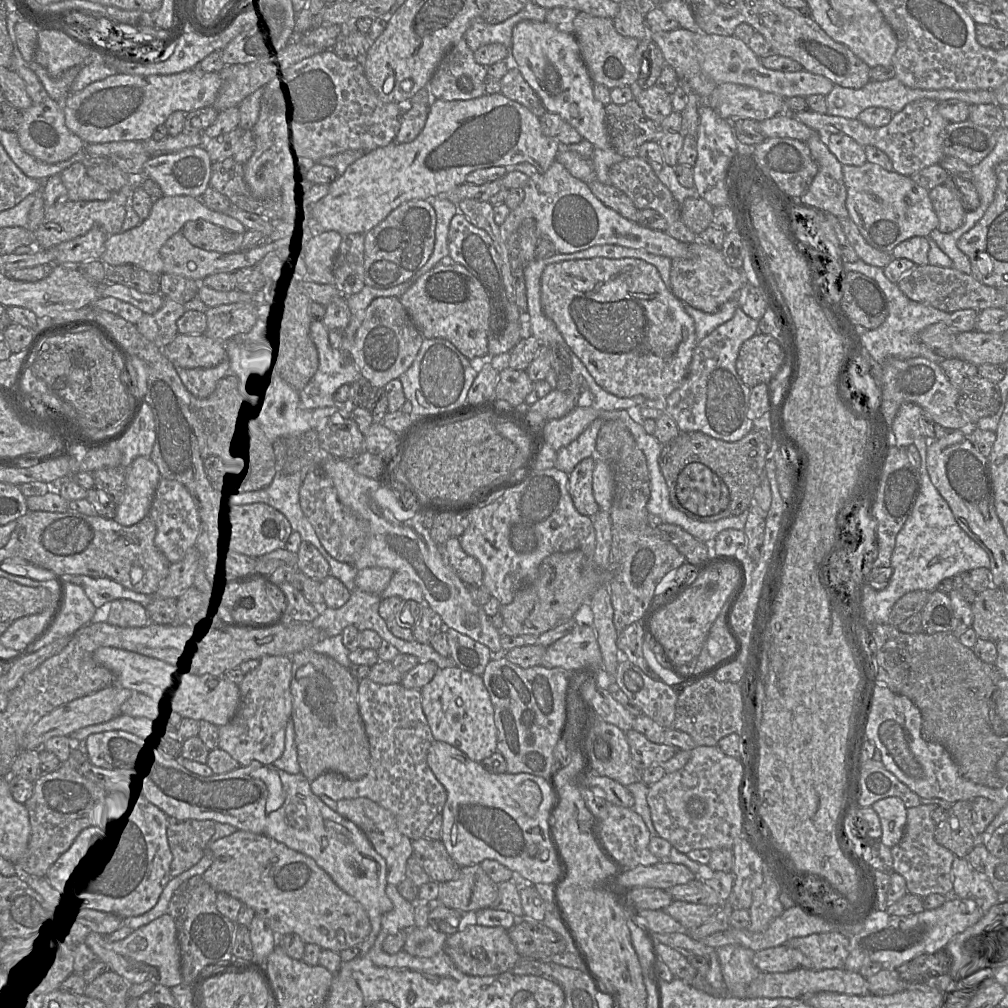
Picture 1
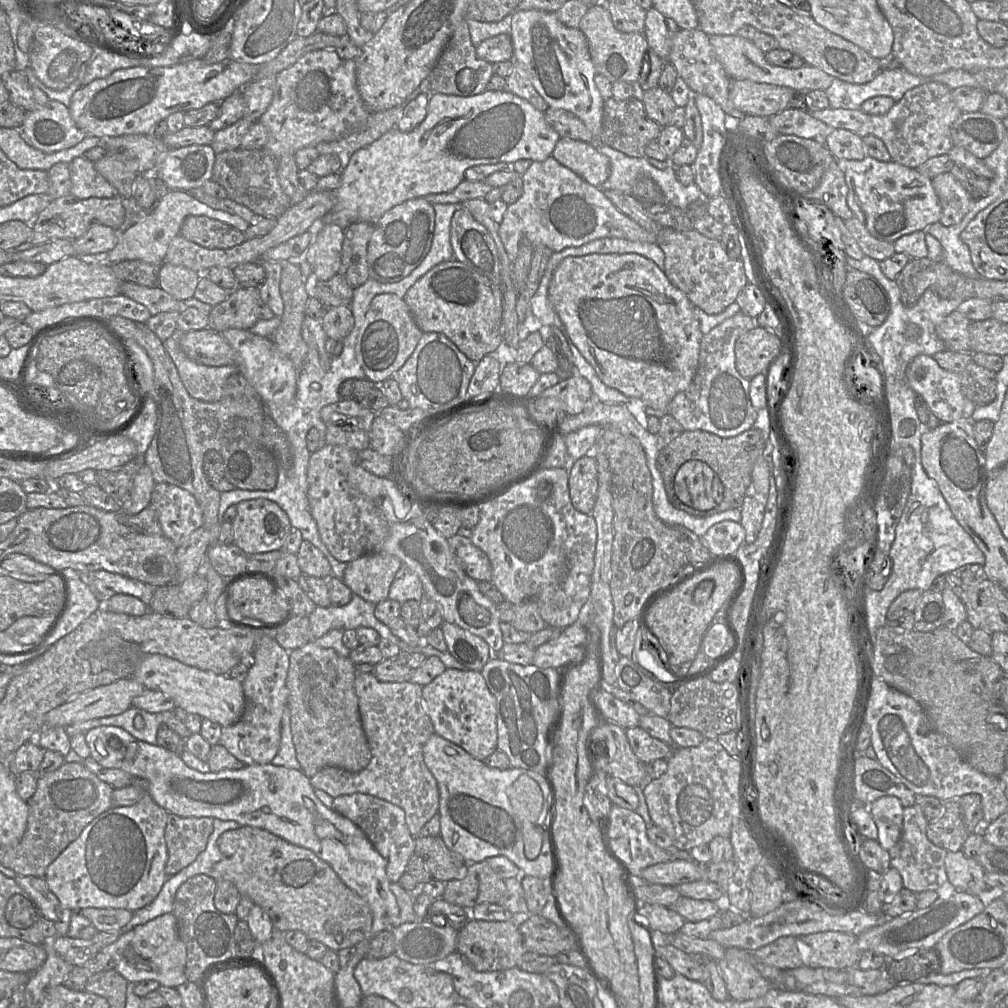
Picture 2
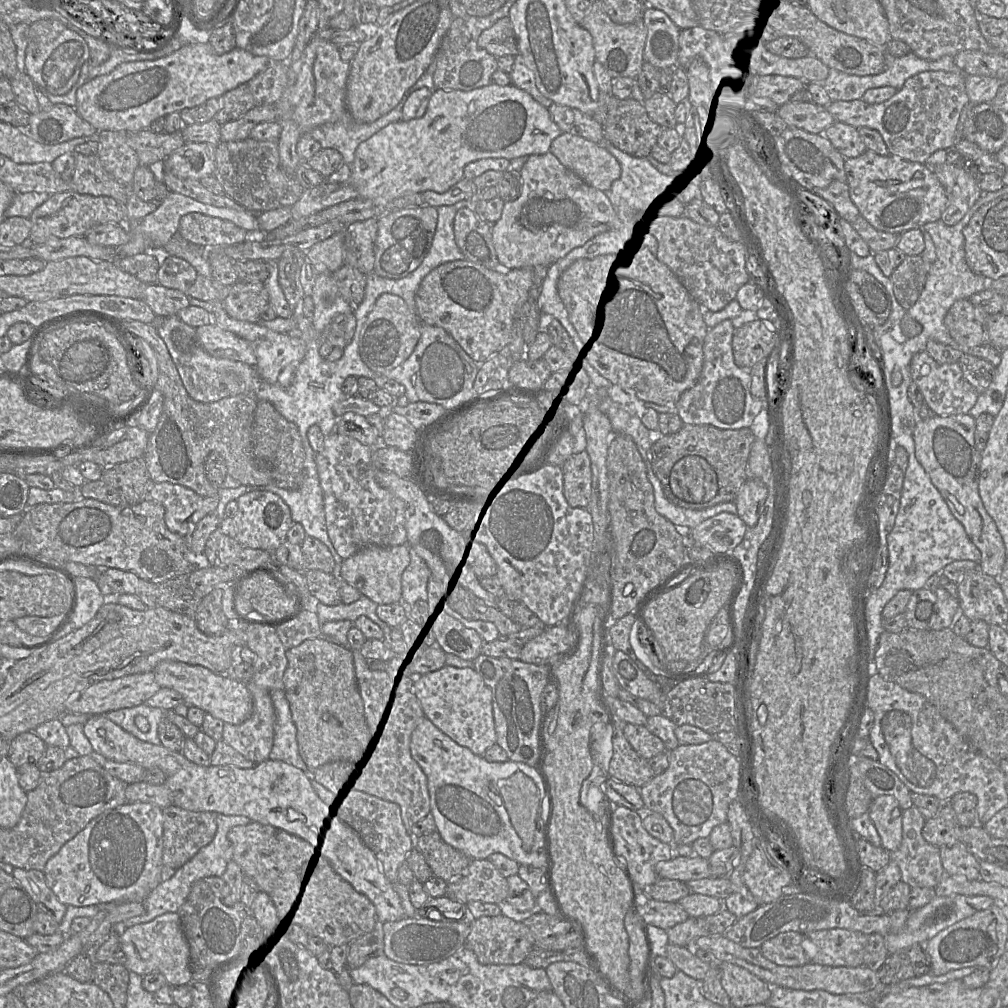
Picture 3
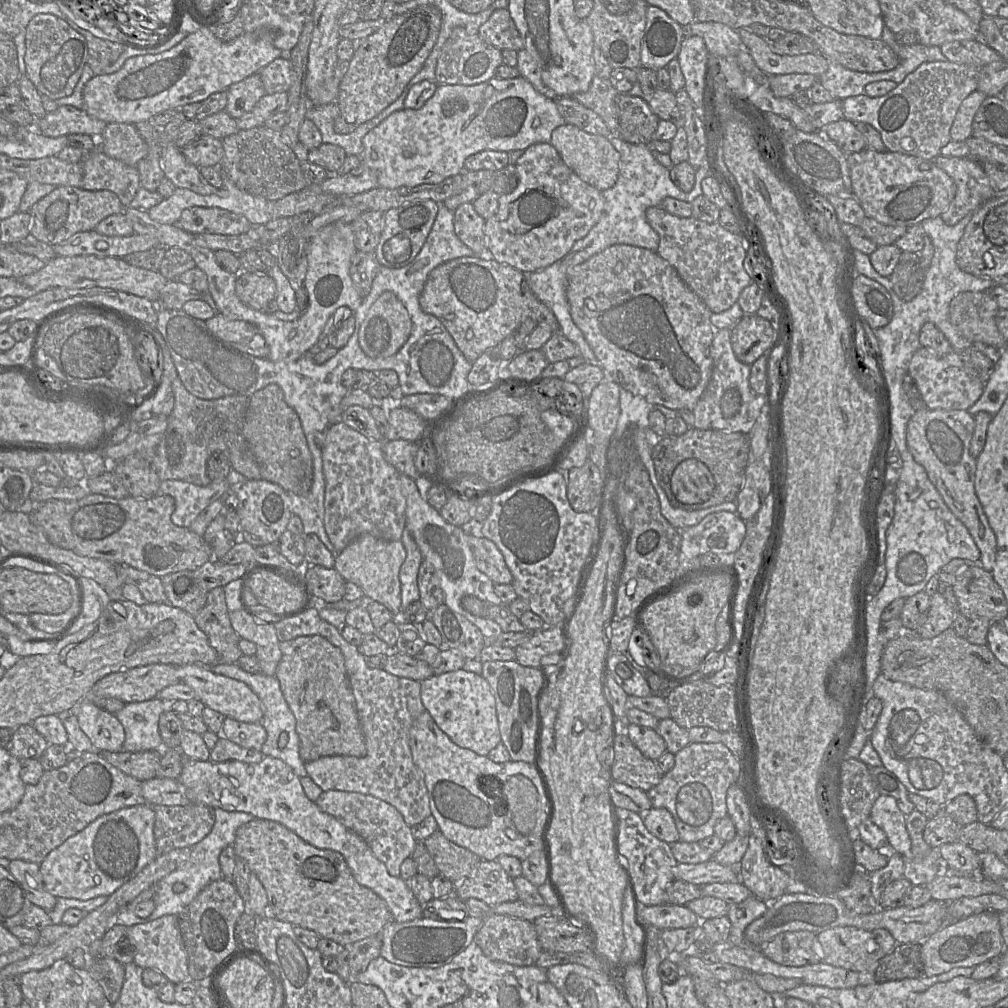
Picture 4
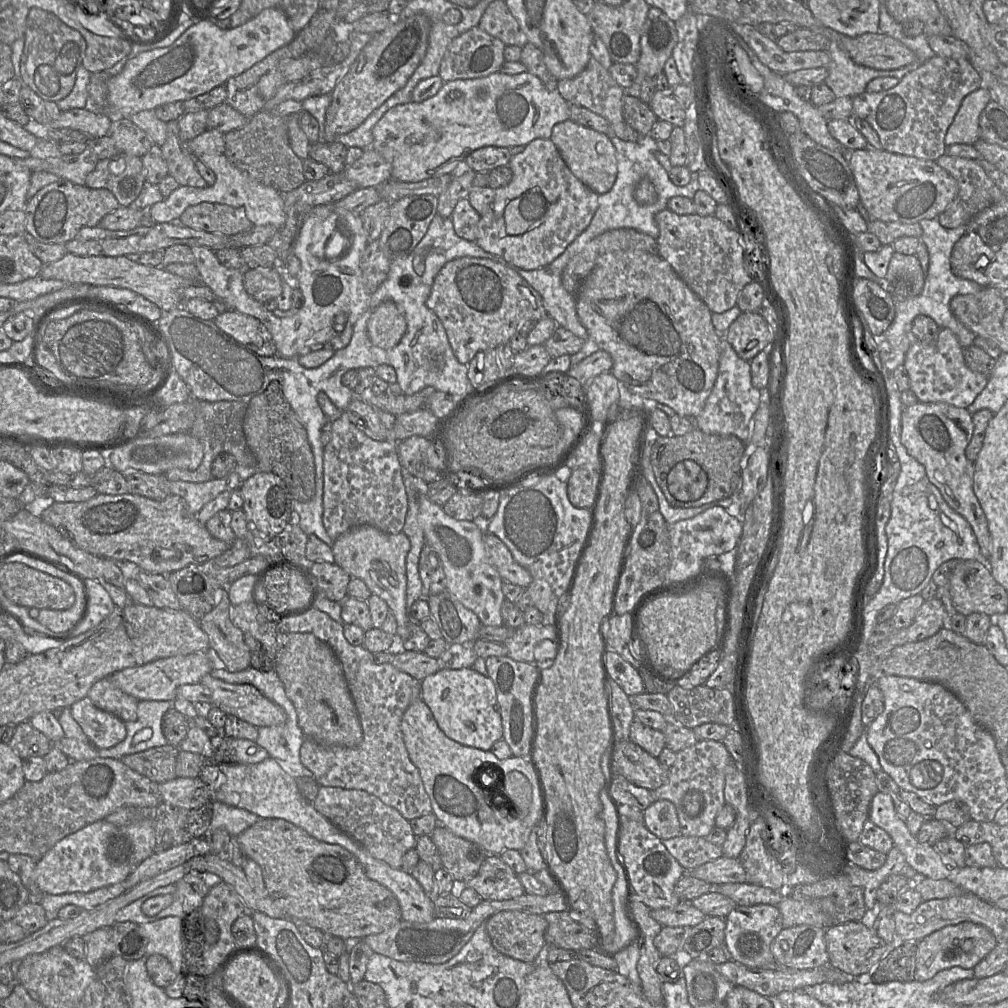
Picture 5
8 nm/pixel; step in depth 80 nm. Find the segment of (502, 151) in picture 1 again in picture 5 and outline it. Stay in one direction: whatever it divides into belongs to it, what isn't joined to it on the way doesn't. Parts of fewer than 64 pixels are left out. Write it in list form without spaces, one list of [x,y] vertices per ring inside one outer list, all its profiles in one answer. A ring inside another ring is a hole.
[[[501,71],[487,77],[444,82],[439,91],[422,101],[410,101],[389,109],[372,129],[372,148],[391,165],[391,179],[400,182],[419,182],[451,174],[466,156],[485,146],[525,146],[536,138],[549,139],[552,127],[570,119],[569,103],[557,89],[549,90],[528,71],[509,75]]]

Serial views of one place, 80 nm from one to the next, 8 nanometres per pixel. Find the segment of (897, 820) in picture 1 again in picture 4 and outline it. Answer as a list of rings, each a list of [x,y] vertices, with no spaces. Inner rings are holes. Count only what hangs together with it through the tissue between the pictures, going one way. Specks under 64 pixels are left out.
[[[880,795],[870,812],[871,821],[885,832],[890,850],[902,857],[910,856],[911,851],[905,818],[906,815],[900,811],[896,800],[888,795]]]

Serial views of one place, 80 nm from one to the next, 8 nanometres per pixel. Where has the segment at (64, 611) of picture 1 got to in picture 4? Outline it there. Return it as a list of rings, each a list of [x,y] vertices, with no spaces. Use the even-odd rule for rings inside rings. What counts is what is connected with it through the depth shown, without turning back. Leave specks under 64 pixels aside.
[[[88,578],[78,579],[80,610],[73,624],[67,629],[66,635],[74,634],[96,621],[111,601],[107,592],[97,582]]]

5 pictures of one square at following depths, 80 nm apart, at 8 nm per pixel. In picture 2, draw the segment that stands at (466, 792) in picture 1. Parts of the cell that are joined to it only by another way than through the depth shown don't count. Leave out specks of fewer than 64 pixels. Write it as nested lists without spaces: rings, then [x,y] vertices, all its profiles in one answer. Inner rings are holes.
[[[433,733],[422,749],[423,759],[437,781],[439,789],[440,837],[445,845],[461,857],[466,863],[482,862],[491,856],[503,855],[516,864],[522,875],[529,875],[541,879],[550,879],[555,875],[554,850],[547,833],[547,808],[550,798],[549,788],[541,774],[523,768],[510,767],[505,770],[489,767],[484,761],[475,759],[462,747]],[[521,774],[527,774],[539,785],[543,793],[543,808],[539,817],[539,826],[542,833],[542,846],[539,855],[529,860],[524,853],[522,825],[517,819],[510,799],[507,796],[507,787]]]

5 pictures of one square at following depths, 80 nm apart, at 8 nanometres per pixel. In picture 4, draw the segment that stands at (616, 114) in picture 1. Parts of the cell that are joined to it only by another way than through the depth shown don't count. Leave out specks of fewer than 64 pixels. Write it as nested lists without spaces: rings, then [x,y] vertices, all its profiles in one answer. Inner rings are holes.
[[[619,94],[615,98],[618,107],[618,134],[632,144],[649,144],[653,140],[659,118],[642,97]]]

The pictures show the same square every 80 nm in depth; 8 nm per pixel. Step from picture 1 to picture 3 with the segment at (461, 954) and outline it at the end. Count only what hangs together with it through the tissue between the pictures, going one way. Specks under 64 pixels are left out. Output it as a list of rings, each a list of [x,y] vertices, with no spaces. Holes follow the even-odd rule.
[[[500,914],[471,919],[471,930],[465,948],[472,950],[481,964],[516,965],[524,962],[526,956],[534,949],[534,945],[531,934],[522,921]]]

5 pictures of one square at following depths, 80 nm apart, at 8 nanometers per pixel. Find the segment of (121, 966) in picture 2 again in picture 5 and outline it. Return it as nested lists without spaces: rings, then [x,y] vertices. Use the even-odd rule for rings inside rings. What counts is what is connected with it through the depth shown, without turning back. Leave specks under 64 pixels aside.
[[[163,917],[140,924],[138,932],[144,939],[145,956],[162,955],[171,963],[176,974],[186,975],[182,923],[179,917]]]

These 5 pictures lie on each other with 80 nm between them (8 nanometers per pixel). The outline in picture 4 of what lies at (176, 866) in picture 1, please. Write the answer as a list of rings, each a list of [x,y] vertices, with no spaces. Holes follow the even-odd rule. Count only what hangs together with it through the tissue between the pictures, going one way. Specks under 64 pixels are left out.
[[[205,805],[155,806],[154,836],[157,856],[192,847],[202,841],[215,823],[215,808]]]

